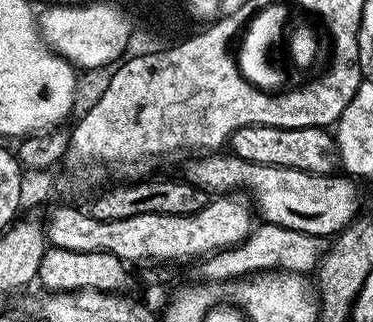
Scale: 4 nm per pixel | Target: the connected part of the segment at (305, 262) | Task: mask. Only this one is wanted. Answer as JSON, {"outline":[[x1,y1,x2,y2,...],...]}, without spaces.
{"outline":[[256,227,244,243,235,244,230,250,213,252,210,256,200,259,197,264,198,279,203,282,227,282,232,278,250,275,256,270,311,270,318,265,321,255,320,237,310,236,301,230,262,227]]}

